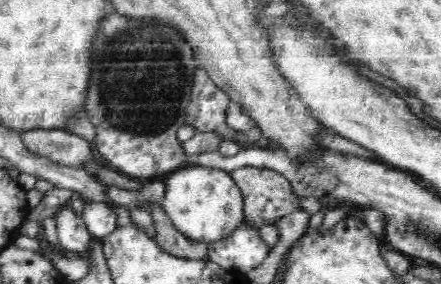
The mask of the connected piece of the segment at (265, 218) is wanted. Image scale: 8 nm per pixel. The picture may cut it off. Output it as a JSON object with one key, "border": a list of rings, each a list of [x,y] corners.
{"border":[[[242,166],[230,172],[232,179],[242,191],[243,202],[243,222],[254,227],[261,227],[264,224],[274,224],[278,218],[295,210],[304,210],[300,205],[300,197],[292,190],[291,182],[283,174],[267,168],[254,166]]]}

